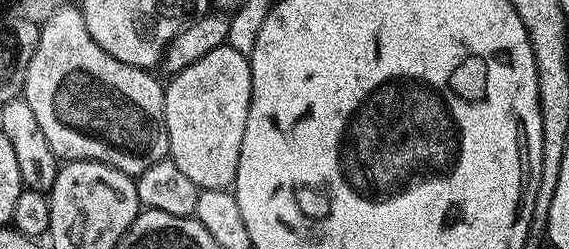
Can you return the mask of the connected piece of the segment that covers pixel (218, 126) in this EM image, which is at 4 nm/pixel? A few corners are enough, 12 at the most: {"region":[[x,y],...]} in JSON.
{"region":[[232,43],[167,82],[168,157],[231,190],[252,98]]}

